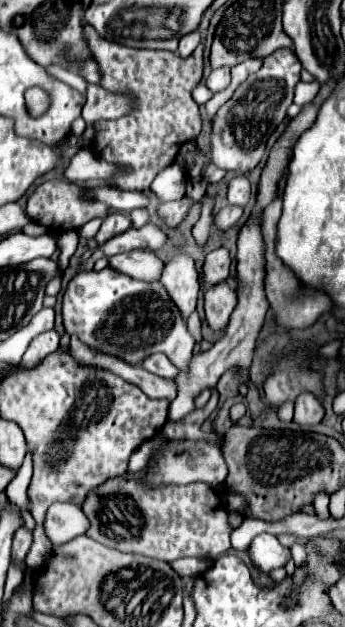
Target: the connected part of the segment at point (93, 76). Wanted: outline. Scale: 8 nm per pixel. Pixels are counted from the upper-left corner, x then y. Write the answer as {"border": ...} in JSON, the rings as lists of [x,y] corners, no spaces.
{"border":[[[93,56],[85,62],[85,66],[81,68],[81,72],[79,72],[87,82],[93,82],[93,84],[99,84],[99,70],[97,70],[97,64],[95,64],[95,60],[93,60]]]}

